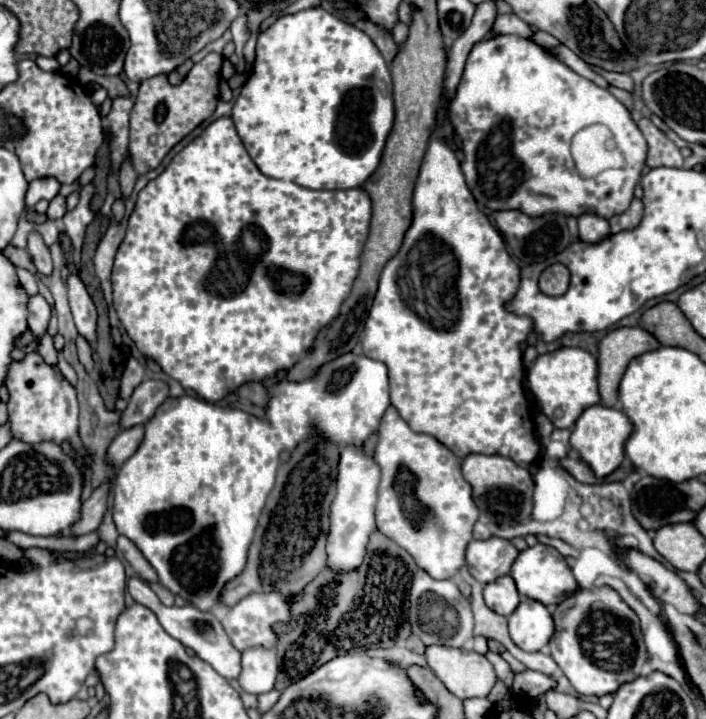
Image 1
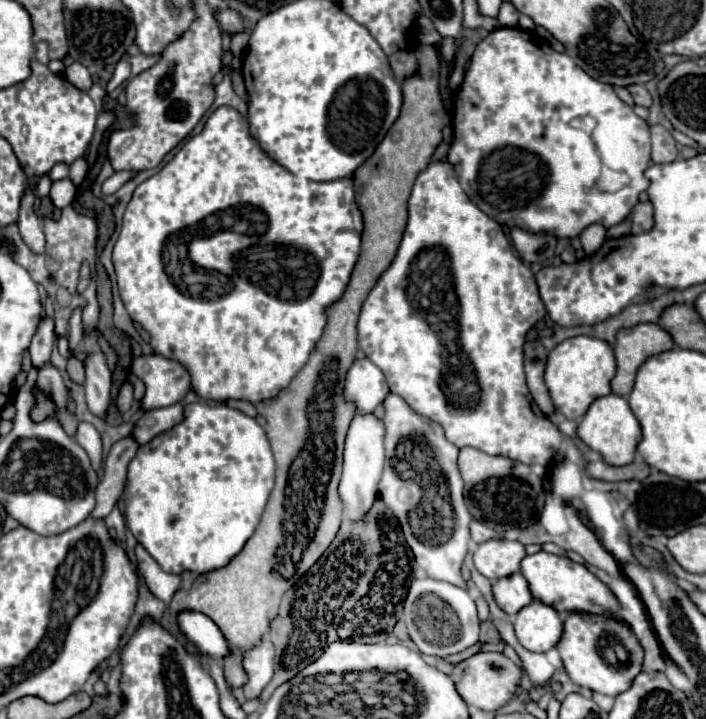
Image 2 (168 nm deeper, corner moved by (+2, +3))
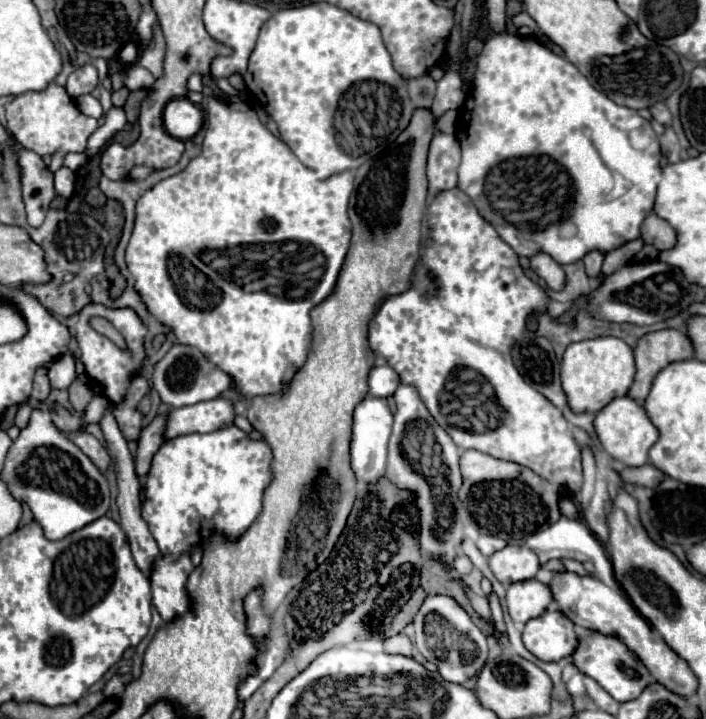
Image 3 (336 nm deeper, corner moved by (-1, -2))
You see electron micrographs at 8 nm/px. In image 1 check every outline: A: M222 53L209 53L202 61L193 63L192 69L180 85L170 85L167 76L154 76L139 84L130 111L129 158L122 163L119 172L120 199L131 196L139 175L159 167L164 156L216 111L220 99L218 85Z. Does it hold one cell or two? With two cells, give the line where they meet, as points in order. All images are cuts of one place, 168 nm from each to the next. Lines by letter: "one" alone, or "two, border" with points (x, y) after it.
A: one

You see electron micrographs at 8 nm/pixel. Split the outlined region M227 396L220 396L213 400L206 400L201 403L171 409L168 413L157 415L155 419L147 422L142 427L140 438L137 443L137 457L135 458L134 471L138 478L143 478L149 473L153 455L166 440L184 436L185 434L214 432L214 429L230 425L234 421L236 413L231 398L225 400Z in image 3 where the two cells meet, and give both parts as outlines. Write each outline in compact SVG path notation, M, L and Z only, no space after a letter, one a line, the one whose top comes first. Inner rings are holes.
M220 396L213 400L174 408L166 417L166 428L163 433L166 440L185 434L214 432L214 429L230 425L236 413L231 398Z
M168 413L157 415L155 419L147 422L145 427L142 427L140 438L136 442L137 457L134 463L134 471L138 478L143 478L149 473L153 455L166 441L163 435L166 428L166 417L168 417Z

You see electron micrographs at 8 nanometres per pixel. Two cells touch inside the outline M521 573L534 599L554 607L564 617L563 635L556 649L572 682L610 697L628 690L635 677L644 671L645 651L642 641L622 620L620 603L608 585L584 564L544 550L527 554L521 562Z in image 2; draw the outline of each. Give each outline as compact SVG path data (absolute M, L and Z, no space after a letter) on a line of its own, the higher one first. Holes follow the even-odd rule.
M546 551L527 554L521 562L521 573L528 582L534 599L554 607L561 616L567 612L600 613L603 616L622 620L620 603L614 593L584 564L579 564L570 558Z
M567 612L563 618L563 635L556 645L564 661L565 671L576 685L593 692L617 697L631 687L639 673L644 671L642 641L623 620L600 613Z

